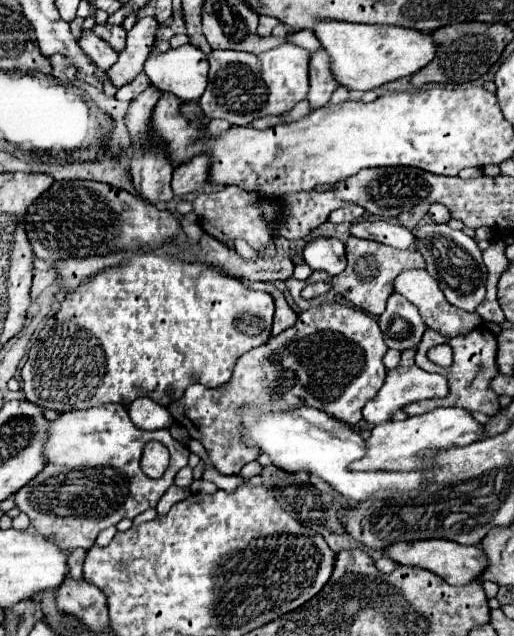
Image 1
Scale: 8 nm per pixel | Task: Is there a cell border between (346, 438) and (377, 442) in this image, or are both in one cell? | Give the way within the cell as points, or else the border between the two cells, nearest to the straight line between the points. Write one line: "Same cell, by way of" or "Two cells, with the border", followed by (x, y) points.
Two cells, with the border (365, 435), (365, 442), (367, 443), (366, 454), (363, 458), (351, 464), (350, 469), (352, 471), (404, 472), (426, 468)

